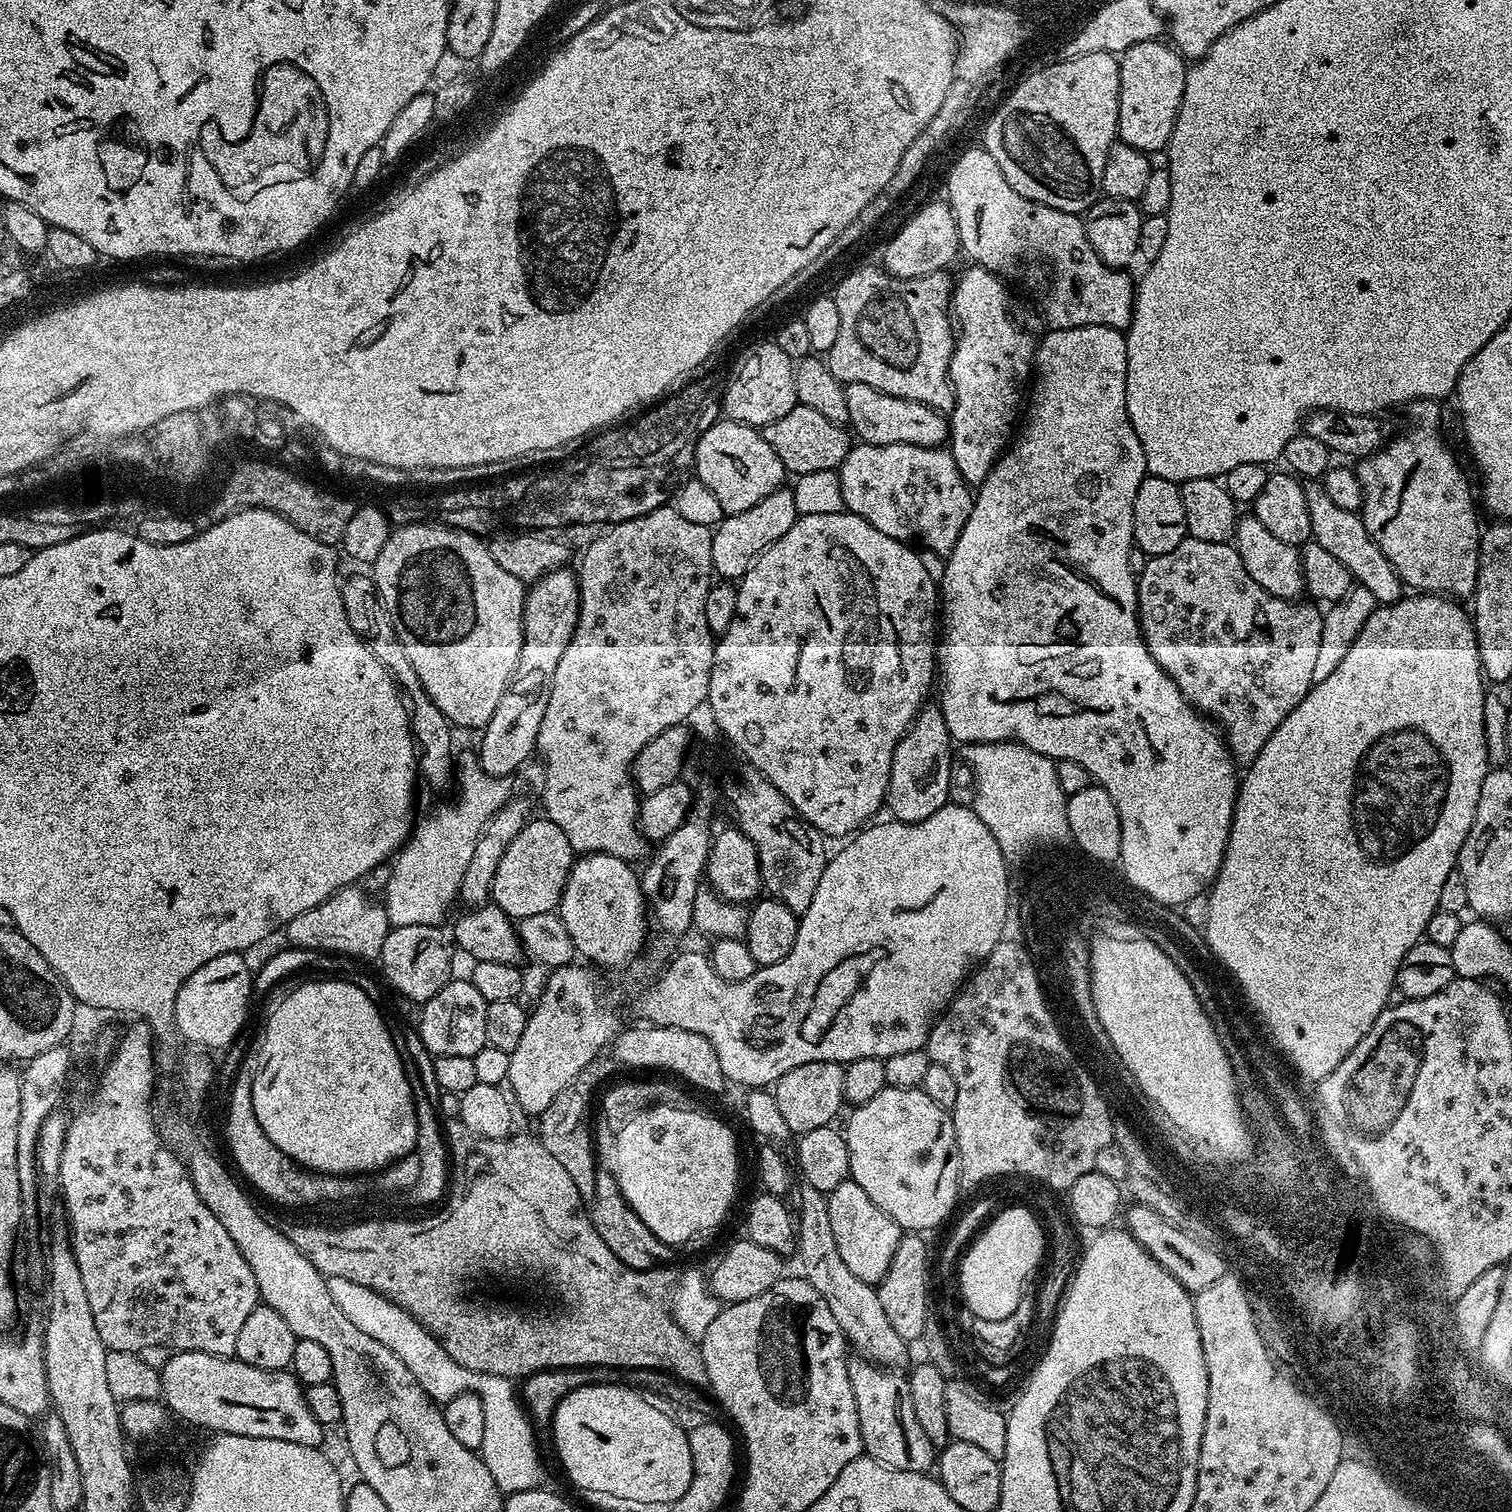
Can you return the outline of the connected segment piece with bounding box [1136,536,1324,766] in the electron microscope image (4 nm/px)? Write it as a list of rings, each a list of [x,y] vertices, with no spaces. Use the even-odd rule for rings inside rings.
[[[1188,536],[1182,542],[1178,542],[1178,546],[1174,546],[1174,550],[1170,550],[1170,554],[1158,554],[1148,559],[1144,569],[1138,573],[1136,589],[1138,590],[1138,610],[1140,611],[1140,633],[1144,636],[1144,641],[1154,662],[1158,662],[1158,666],[1162,666],[1164,673],[1176,683],[1178,690],[1182,690],[1184,697],[1191,702],[1197,712],[1211,718],[1219,725],[1222,729],[1224,743],[1228,745],[1228,751],[1232,753],[1232,759],[1236,761],[1237,765],[1252,764],[1254,758],[1258,758],[1262,746],[1266,746],[1270,734],[1274,734],[1274,730],[1278,730],[1278,726],[1282,726],[1282,722],[1288,717],[1290,710],[1294,710],[1294,706],[1298,706],[1298,702],[1302,702],[1302,698],[1306,698],[1306,694],[1312,688],[1318,646],[1322,641],[1324,617],[1321,609],[1316,609],[1317,605],[1312,602],[1300,604],[1301,602],[1283,600],[1262,590],[1262,586],[1258,586],[1258,582],[1254,582],[1254,578],[1250,578],[1250,574],[1246,574],[1246,566],[1231,543],[1206,542],[1193,536]]]

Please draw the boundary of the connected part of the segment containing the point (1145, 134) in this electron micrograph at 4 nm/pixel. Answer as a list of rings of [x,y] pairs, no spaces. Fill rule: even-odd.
[[[1153,38],[1132,45],[1121,55],[1119,66],[1119,126],[1121,143],[1142,152],[1163,151],[1172,137],[1185,92],[1187,63],[1169,43]]]

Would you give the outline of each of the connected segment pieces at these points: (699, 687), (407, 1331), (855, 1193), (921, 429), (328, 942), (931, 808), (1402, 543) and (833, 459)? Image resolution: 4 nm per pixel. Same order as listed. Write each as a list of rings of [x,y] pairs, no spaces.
[[[661,506],[653,512],[642,514],[633,520],[623,520],[621,524],[612,524],[588,549],[580,560],[578,579],[580,581],[580,613],[574,634],[570,638],[570,646],[566,646],[558,661],[558,670],[554,670],[550,698],[546,702],[546,714],[542,714],[542,726],[538,730],[536,752],[538,760],[544,763],[544,785],[540,788],[540,800],[544,803],[543,815],[554,822],[566,834],[573,853],[587,854],[589,852],[605,852],[614,858],[622,858],[629,862],[643,861],[644,851],[650,847],[649,841],[640,831],[640,802],[636,781],[632,775],[632,765],[636,763],[642,746],[646,746],[662,730],[675,724],[684,724],[687,716],[699,704],[703,705],[708,699],[710,690],[710,674],[714,666],[716,640],[706,626],[706,598],[708,589],[714,583],[714,569],[712,566],[712,528],[697,526],[682,518],[678,510],[671,506]]]
[[[334,1277],[330,1280],[330,1291],[342,1314],[346,1314],[346,1318],[350,1318],[358,1330],[370,1334],[370,1338],[378,1338],[382,1346],[392,1350],[402,1360],[406,1370],[418,1378],[422,1390],[432,1400],[447,1402],[463,1392],[474,1392],[482,1398],[482,1408],[486,1410],[486,1431],[478,1452],[501,1493],[525,1492],[541,1483],[540,1456],[536,1453],[537,1433],[523,1403],[518,1399],[517,1389],[516,1392],[512,1389],[514,1384],[511,1379],[464,1368],[459,1359],[453,1353],[451,1356],[444,1349],[447,1347],[411,1313],[374,1289]]]
[[[850,1178],[844,1180],[842,1186],[827,1193],[827,1198],[830,1226],[834,1230],[834,1242],[838,1242],[838,1254],[842,1254],[842,1262],[846,1262],[846,1266],[850,1266],[850,1271],[862,1278],[862,1282],[879,1285],[890,1270],[894,1252],[898,1250],[902,1235],[900,1225],[881,1208],[874,1206],[874,1202],[866,1198],[866,1190],[862,1190],[862,1186],[858,1186]]]
[[[862,382],[844,385],[846,410],[851,431],[860,435],[866,444],[913,444],[935,450],[945,443],[950,436],[950,424],[945,413],[936,412],[922,402],[906,398],[894,398],[866,386]]]
[[[360,886],[338,890],[329,900],[298,914],[286,926],[287,943],[294,948],[303,948],[317,954],[357,956],[360,960],[379,961],[382,942],[386,942],[390,925],[388,910],[383,903],[371,900]]]
[[[925,706],[921,708],[920,713],[908,727],[907,734],[898,742],[890,766],[886,808],[887,811],[892,811],[891,819],[893,821],[902,824],[917,824],[930,818],[930,814],[942,810],[942,806],[949,803],[948,791],[952,788],[952,747],[954,747],[954,741],[946,730],[946,718],[942,718],[939,707]]]
[[[1436,400],[1411,401],[1407,405],[1406,411],[1408,411],[1409,418],[1412,419],[1412,425],[1405,430],[1404,436],[1398,437],[1397,440],[1389,439],[1377,452],[1372,453],[1371,456],[1363,457],[1355,465],[1356,476],[1362,482],[1362,490],[1364,491],[1362,519],[1370,538],[1374,538],[1374,542],[1378,542],[1378,550],[1382,550],[1382,554],[1386,554],[1386,558],[1390,558],[1390,566],[1394,566],[1394,570],[1407,587],[1408,584],[1412,587],[1409,589],[1420,594],[1443,594],[1449,598],[1464,598],[1460,596],[1468,598],[1475,593],[1476,583],[1478,582],[1482,524],[1476,521],[1476,504],[1472,501],[1472,488],[1468,485],[1468,476],[1460,469],[1460,464],[1456,461],[1451,446],[1444,441],[1444,436],[1440,433],[1440,408],[1438,405],[1439,403]]]
[[[796,403],[790,414],[782,414],[778,422],[770,422],[763,429],[766,442],[770,442],[770,450],[778,454],[782,466],[789,473],[801,476],[810,474],[814,470],[836,470],[846,458],[850,447],[850,432],[843,424],[830,422],[818,410],[810,410],[810,406]]]

